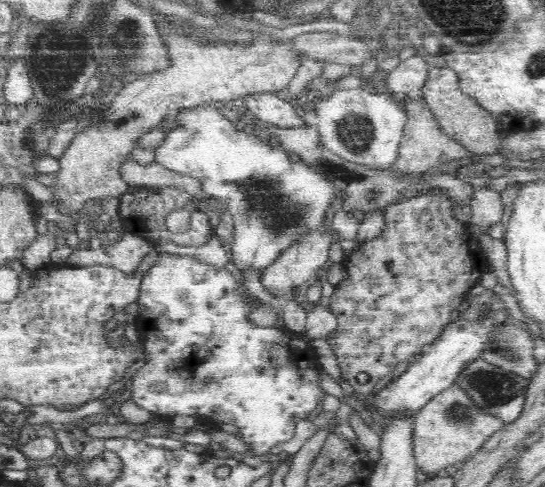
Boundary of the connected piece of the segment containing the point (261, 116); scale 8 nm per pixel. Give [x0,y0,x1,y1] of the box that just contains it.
[245,93,305,129]

